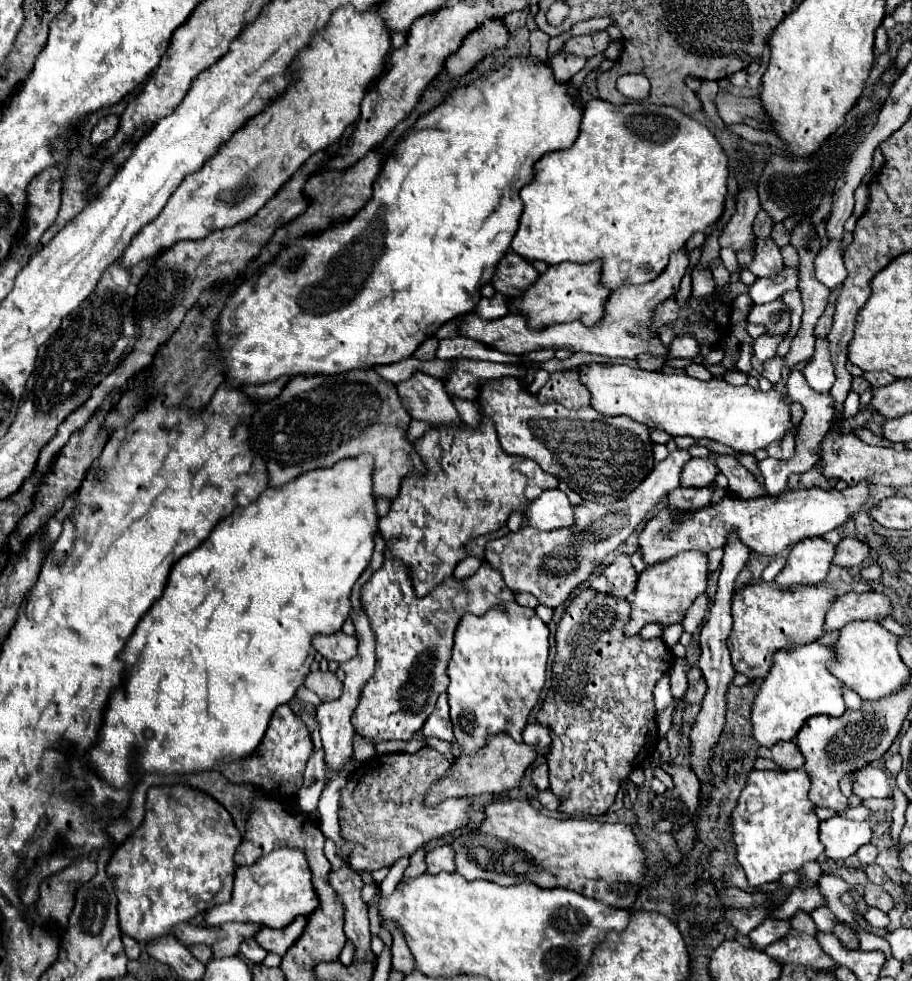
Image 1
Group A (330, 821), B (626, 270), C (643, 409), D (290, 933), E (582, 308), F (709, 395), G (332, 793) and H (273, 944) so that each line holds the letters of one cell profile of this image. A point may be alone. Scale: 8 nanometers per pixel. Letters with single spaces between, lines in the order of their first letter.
A G
B
C F
D H
E

